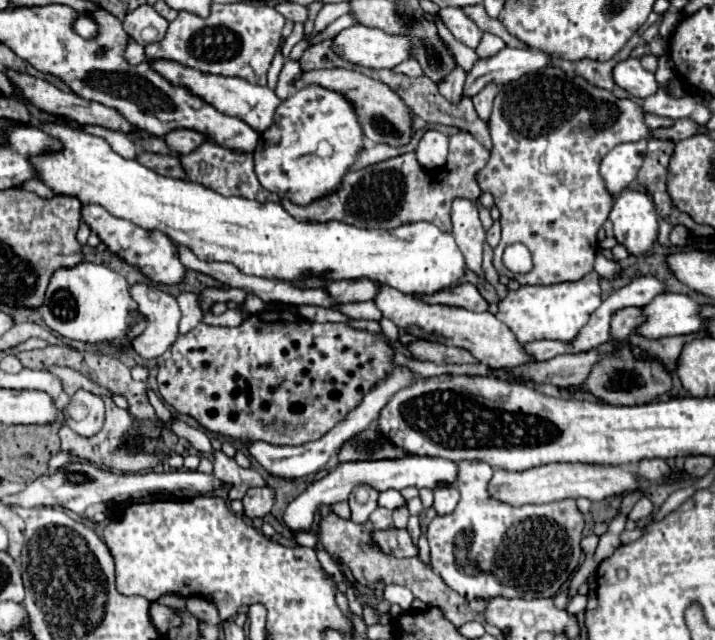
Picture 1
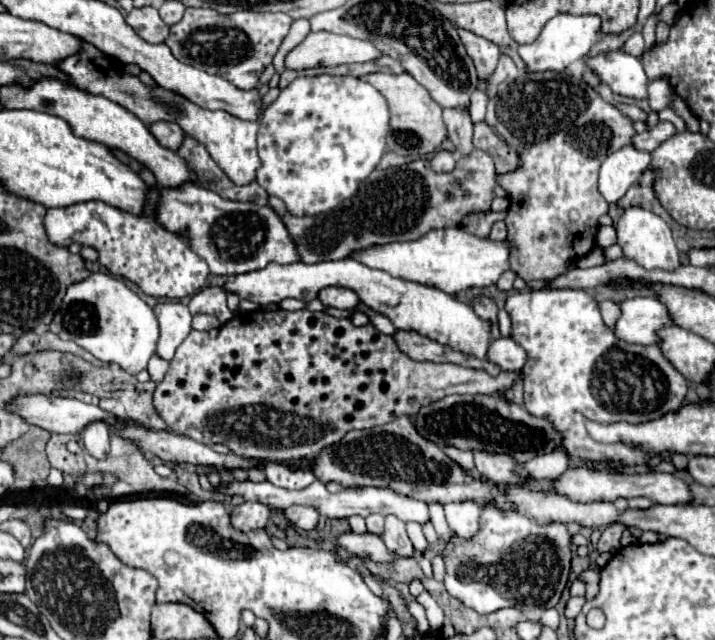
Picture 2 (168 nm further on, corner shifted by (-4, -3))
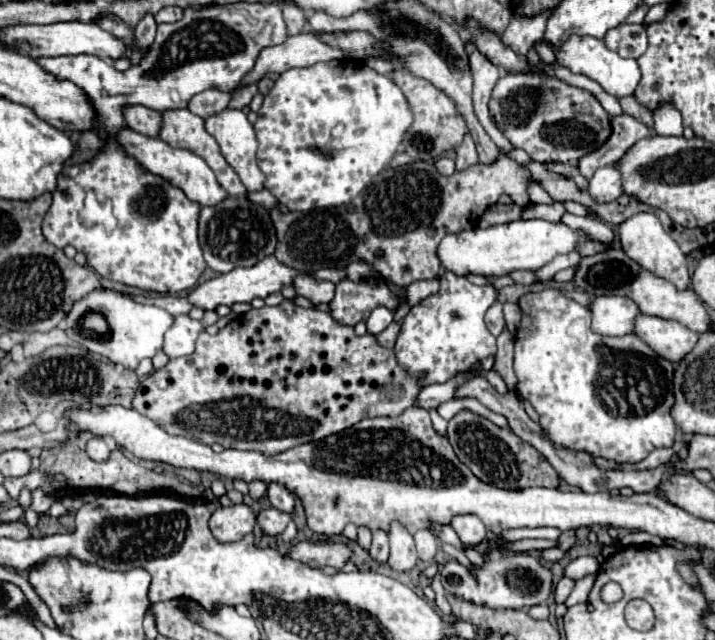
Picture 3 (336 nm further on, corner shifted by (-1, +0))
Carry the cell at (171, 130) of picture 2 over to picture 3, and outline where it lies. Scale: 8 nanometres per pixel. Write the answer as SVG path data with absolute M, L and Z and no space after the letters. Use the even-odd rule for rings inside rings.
M127 106L125 124L135 132L157 138L159 130L161 130L161 114L151 108L145 108L145 106Z

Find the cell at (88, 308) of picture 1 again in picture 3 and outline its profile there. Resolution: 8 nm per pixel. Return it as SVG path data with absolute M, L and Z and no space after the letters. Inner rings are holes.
M99 288L93 290L93 294L87 294L85 298L77 300L69 314L65 316L65 334L69 334L71 340L79 342L91 352L97 352L105 358L109 358L115 364L121 364L129 370L135 370L137 364L143 358L153 358L155 352L161 350L163 334L173 324L173 316L157 306L135 302L131 296L111 290L111 288ZM97 312L107 322L107 332L85 332L85 314Z

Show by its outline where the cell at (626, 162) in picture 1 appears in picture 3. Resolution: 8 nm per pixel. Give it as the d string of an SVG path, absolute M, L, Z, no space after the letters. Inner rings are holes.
M617 164L603 166L601 170L597 170L593 174L593 178L589 180L589 194L597 202L613 202L623 194L621 172L619 172Z

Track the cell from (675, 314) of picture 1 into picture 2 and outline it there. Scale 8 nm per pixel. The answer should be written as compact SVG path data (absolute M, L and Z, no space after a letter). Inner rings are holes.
M634 297L620 303L620 317L614 325L614 335L626 343L652 345L652 343L660 343L660 337L656 335L656 331L668 325L674 325L674 323L668 317L668 309L664 309L664 305L656 297Z

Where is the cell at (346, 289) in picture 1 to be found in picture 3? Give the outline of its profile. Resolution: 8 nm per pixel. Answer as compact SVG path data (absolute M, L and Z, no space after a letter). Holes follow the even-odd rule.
M297 276L295 278L295 290L299 296L309 298L313 304L329 304L333 300L335 294L335 284L333 282L325 282L325 280L315 280L311 276Z

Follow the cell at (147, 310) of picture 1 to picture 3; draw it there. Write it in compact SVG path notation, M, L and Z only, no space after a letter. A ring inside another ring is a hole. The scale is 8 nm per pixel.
M177 316L173 320L173 326L165 332L163 352L169 358L191 354L195 350L199 330L203 330L203 324L199 320L191 320L189 316Z

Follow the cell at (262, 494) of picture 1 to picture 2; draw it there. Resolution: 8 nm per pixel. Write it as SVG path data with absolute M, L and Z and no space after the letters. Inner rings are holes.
M246 501L244 505L234 507L230 513L232 527L242 533L254 531L254 529L264 529L268 523L268 517L270 517L268 507L258 501Z

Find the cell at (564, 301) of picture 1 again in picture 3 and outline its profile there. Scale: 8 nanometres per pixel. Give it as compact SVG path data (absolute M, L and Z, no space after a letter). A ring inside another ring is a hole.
M547 288L547 290L541 290L541 292L527 292L517 300L517 306L521 308L521 328L517 330L517 336L515 336L515 374L517 374L517 380L519 380L517 382L517 394L527 398L533 404L533 408L539 414L539 424L543 426L543 430L549 434L549 438L555 444L565 446L569 450L581 450L581 452L587 452L591 456L599 456L599 458L605 458L605 460L613 460L617 464L637 464L653 448L673 444L677 426L671 418L671 406L673 406L675 398L673 398L673 364L669 360L661 358L655 350L645 346L645 342L641 342L641 338L637 338L637 334L627 334L625 344L619 344L621 338L605 338L601 334L595 334L591 330L591 310L587 306L581 306L579 302L567 298L557 288Z

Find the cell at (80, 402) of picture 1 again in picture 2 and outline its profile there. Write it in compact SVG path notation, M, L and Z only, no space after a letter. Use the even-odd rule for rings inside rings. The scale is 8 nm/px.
M100 421L88 425L88 429L84 429L82 433L82 441L88 449L88 453L96 459L104 459L110 451L110 435L108 435L108 427L106 425L100 425Z

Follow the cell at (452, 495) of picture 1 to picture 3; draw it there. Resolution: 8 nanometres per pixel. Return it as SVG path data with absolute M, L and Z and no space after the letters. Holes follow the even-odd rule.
M473 514L453 516L451 528L457 532L457 536L461 538L463 544L479 544L487 536L485 524L477 516L473 516Z

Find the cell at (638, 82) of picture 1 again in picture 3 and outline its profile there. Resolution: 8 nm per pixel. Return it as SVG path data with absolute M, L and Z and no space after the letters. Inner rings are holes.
M569 38L569 42L563 44L563 48L559 52L555 52L557 60L561 66L569 68L571 72L577 72L577 74L585 74L589 76L591 80L599 82L601 88L605 92L609 92L611 96L615 98L621 98L621 96L631 96L641 80L641 70L637 66L637 60L633 58L621 58L617 52L609 50L603 40L597 40L597 38Z

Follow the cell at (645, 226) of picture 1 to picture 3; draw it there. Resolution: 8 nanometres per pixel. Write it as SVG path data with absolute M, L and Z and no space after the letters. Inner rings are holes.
M641 212L641 214L633 214L633 218L627 218L625 222L621 222L617 226L617 236L621 240L621 246L625 250L625 254L629 258L633 258L639 266L643 266L645 270L657 274L659 278L665 278L669 282L673 282L677 288L687 288L689 284L689 272L687 272L687 258L685 254L679 250L677 242L663 230L661 220L655 214L649 212Z

